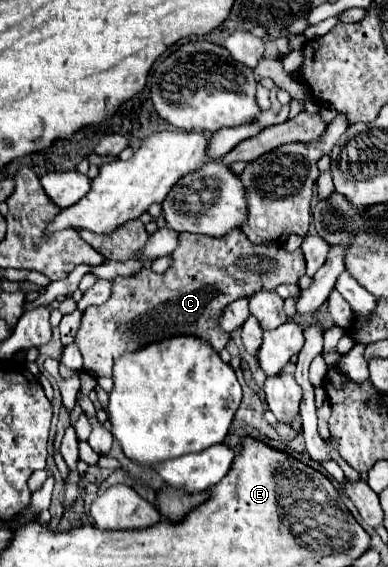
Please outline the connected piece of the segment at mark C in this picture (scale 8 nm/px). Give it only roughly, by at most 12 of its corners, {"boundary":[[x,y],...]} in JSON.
{"boundary":[[180,233],[116,277],[74,339],[92,377],[178,335],[222,351],[226,305],[298,283],[300,249]]}

